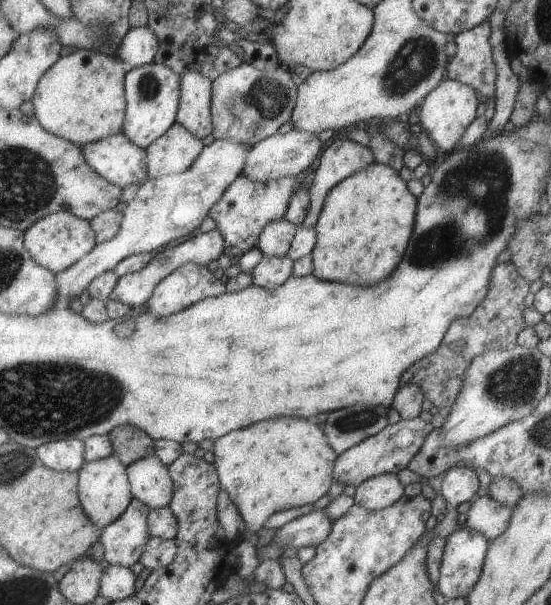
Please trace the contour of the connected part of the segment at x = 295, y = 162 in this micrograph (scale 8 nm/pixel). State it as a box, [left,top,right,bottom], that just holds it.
[244,129,321,182]

